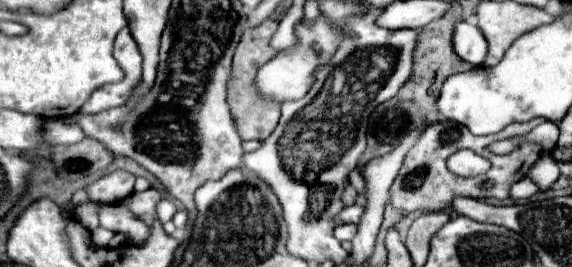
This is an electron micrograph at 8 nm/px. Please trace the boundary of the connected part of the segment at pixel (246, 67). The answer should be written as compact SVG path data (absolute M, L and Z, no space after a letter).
M268 19L256 29L246 29L236 47L234 59L232 59L232 73L230 73L230 81L228 81L228 105L230 105L230 113L234 117L236 129L244 141L246 139L264 141L272 133L272 129L278 125L278 119L280 119L280 107L262 101L254 89L256 71L268 59L272 59L276 55L276 51L268 45L270 37L276 33L276 27L278 27L278 23L274 19Z

